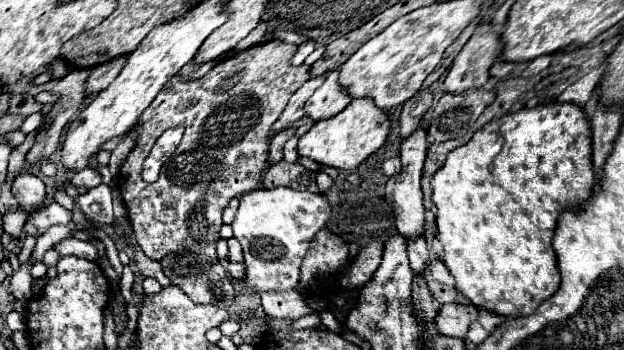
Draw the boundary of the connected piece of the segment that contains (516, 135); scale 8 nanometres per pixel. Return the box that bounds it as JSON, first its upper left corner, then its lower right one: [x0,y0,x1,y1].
[432,101,596,317]

